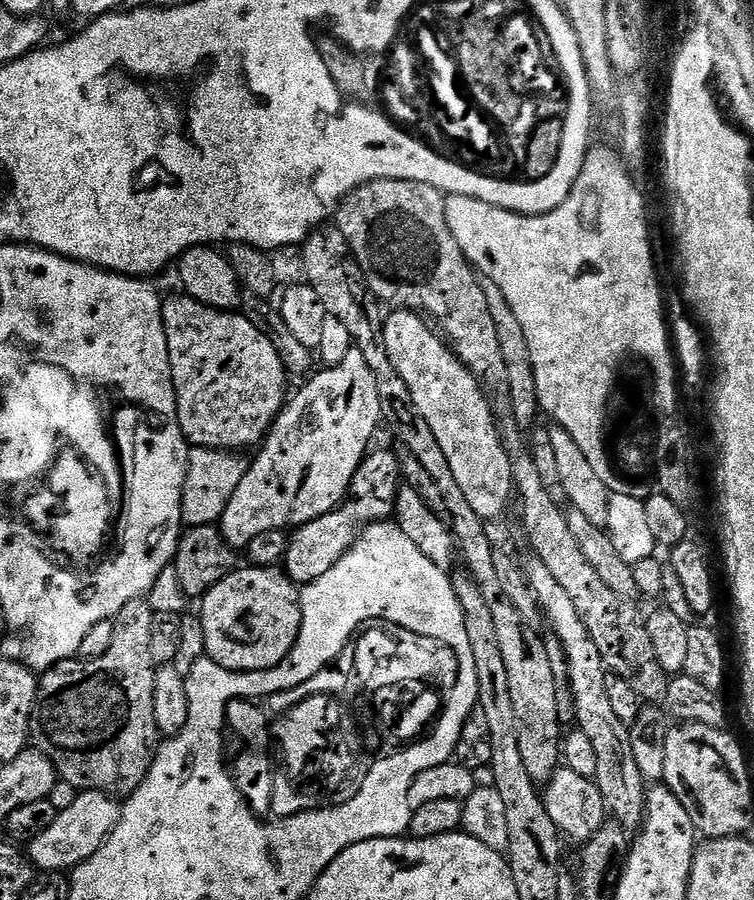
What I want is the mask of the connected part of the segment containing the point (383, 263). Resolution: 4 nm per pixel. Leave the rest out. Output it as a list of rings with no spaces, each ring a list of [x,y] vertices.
[[[374,180],[347,197],[334,220],[340,223],[337,224],[338,230],[346,242],[350,242],[350,250],[356,255],[356,261],[364,271],[364,280],[376,300],[381,305],[392,304],[393,309],[407,309],[423,314],[429,321],[436,320],[435,327],[446,337],[457,359],[476,376],[486,393],[496,395],[504,402],[509,399],[509,394],[502,342],[498,342],[498,330],[494,318],[490,318],[490,305],[480,285],[481,277],[450,230],[445,199],[445,193],[426,182]]]

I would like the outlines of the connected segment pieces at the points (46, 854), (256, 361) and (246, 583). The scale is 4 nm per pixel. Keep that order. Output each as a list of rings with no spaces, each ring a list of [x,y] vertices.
[[[107,792],[80,794],[74,806],[57,815],[54,826],[50,826],[46,834],[38,834],[38,838],[30,841],[26,848],[28,859],[44,874],[64,874],[75,870],[80,864],[85,864],[120,825],[122,804],[116,800],[119,799]]]
[[[187,294],[172,296],[169,300],[167,297],[162,307],[164,333],[176,391],[176,413],[184,439],[189,445],[198,448],[255,449],[272,431],[277,416],[290,396],[290,377],[278,350],[274,348],[274,342],[270,342],[270,338],[266,338],[258,326],[251,324],[247,316],[232,310],[220,311]]]
[[[237,567],[202,597],[201,604],[204,605],[198,609],[201,624],[205,628],[207,659],[222,666],[226,672],[269,672],[271,668],[277,668],[292,652],[304,625],[300,593],[301,589],[293,584],[289,576],[276,568]]]

